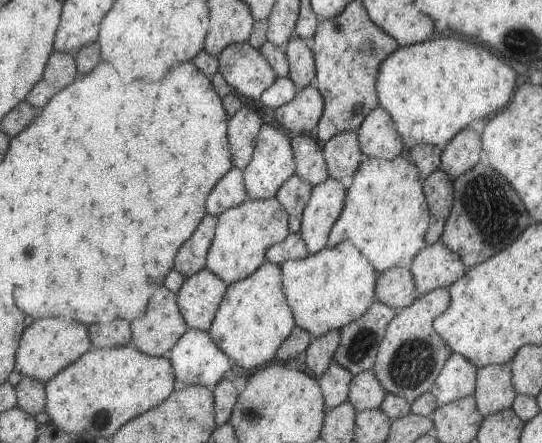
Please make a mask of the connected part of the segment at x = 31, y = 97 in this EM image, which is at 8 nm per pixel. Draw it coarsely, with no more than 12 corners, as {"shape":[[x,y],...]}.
{"shape":[[53,50],[26,101],[41,110],[77,76],[73,55]]}

